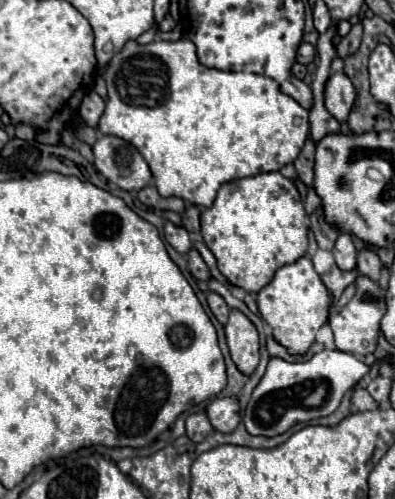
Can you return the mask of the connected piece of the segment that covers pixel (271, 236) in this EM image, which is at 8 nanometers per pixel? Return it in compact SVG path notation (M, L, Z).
M279 171L235 179L217 191L217 199L201 213L201 235L217 259L219 271L245 291L261 291L277 265L289 265L307 251L305 209L295 183Z

